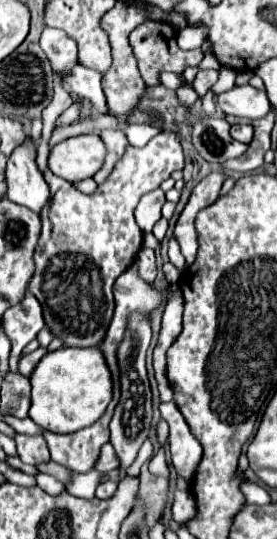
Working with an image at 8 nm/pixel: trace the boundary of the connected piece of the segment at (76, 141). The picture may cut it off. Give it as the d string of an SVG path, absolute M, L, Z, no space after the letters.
M78 135L70 137L52 147L48 157L48 167L54 175L78 183L82 179L94 177L106 159L106 145L100 135Z

